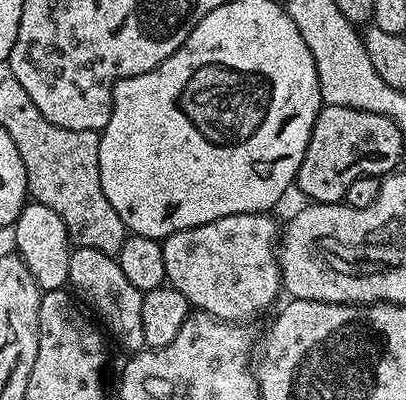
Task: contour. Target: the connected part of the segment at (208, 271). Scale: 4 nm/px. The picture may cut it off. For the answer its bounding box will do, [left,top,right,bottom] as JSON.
[162,213,283,325]

